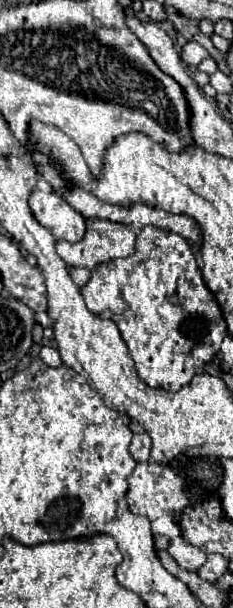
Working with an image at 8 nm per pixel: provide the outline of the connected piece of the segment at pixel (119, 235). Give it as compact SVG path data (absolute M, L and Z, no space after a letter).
M88 219L86 233L78 243L56 241L56 253L68 267L94 269L100 263L134 253L136 235L132 227L104 219Z

